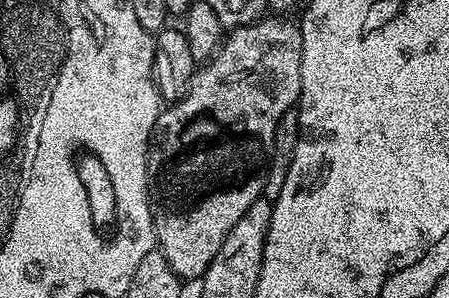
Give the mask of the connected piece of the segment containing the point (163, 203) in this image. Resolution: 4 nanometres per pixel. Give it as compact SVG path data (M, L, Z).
M264 17L262 19L255 20L254 23L249 24L247 27L234 28L224 38L223 46L207 60L206 63L202 64L201 69L196 70L194 79L191 80L191 87L185 93L183 99L177 100L175 103L170 104L166 109L160 110L159 120L155 122L155 129L153 132L153 138L149 144L149 154L147 157L147 177L149 180L149 187L153 194L150 196L151 201L151 216L155 222L155 238L157 240L158 250L162 251L163 256L169 261L169 265L173 269L173 273L177 273L180 280L187 281L187 279L195 279L194 281L202 280L203 274L209 269L209 265L213 261L213 257L217 257L217 249L221 249L221 245L225 241L225 237L229 233L229 229L233 229L233 225L237 225L237 221L241 221L241 217L245 217L245 213L249 209L249 205L253 205L253 201L264 198L265 192L263 191L267 187L267 171L269 175L269 168L273 163L273 152L275 149L275 130L277 125L281 121L281 117L286 111L292 110L299 102L299 90L301 89L301 53L303 52L303 32L298 22L290 23L287 17L273 17L277 19L270 19L270 17Z

